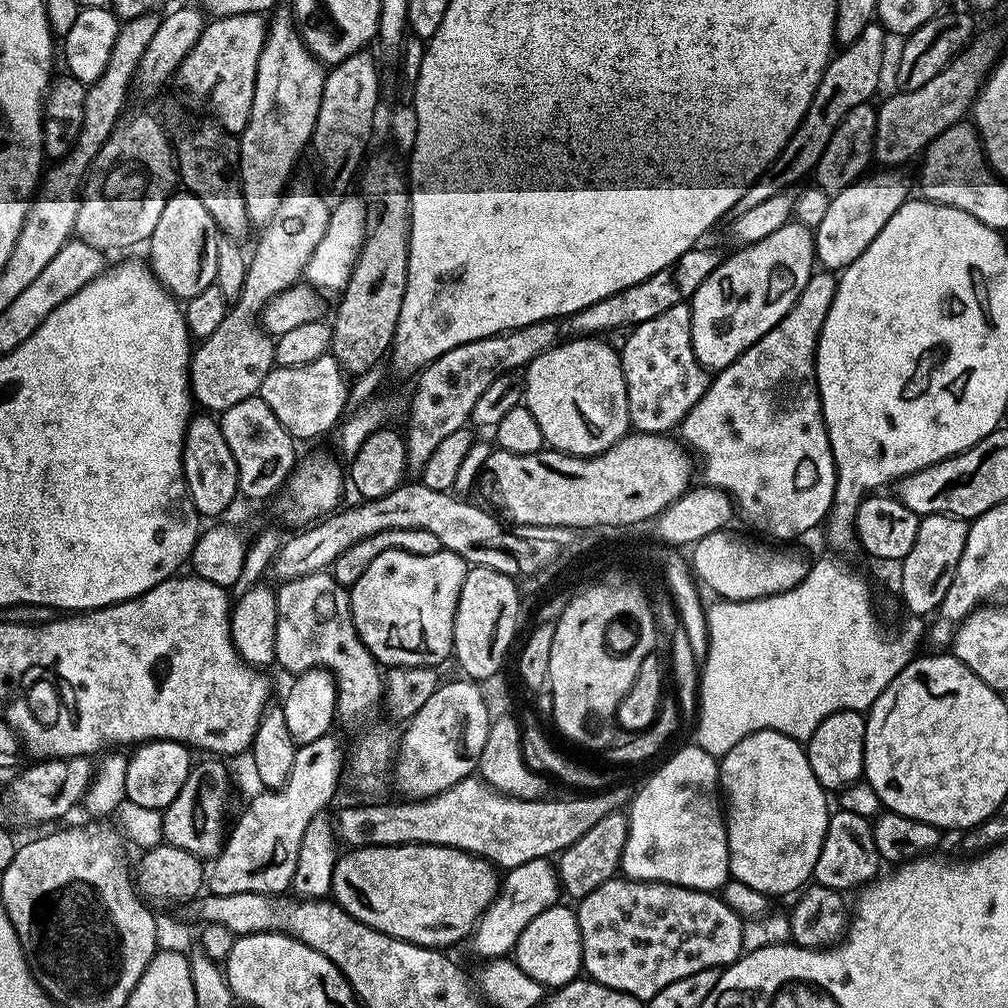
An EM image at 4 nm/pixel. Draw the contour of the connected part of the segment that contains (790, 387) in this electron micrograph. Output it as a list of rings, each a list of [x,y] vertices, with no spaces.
[[[813,271],[812,277],[808,279],[802,290],[802,294],[798,294],[798,302],[794,302],[794,306],[784,315],[782,322],[778,322],[778,326],[774,326],[765,336],[758,338],[758,342],[754,342],[754,346],[750,346],[734,362],[730,362],[730,366],[719,369],[711,377],[708,389],[704,391],[702,398],[698,398],[695,406],[689,410],[678,429],[679,439],[695,453],[698,460],[698,455],[700,455],[700,460],[704,463],[703,483],[707,487],[720,488],[727,492],[734,505],[734,512],[738,520],[749,524],[753,528],[753,530],[751,529],[753,533],[764,538],[771,538],[776,542],[792,542],[795,541],[792,540],[795,536],[804,536],[811,528],[816,528],[819,524],[821,527],[827,521],[828,513],[832,510],[832,499],[836,493],[836,463],[830,450],[830,438],[822,414],[822,402],[816,381],[816,347],[820,331],[826,322],[826,314],[830,314],[830,302],[834,302],[836,281],[837,277],[831,271]]]

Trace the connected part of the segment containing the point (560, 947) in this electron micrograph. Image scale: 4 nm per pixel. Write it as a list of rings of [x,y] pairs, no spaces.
[[[553,906],[542,910],[518,938],[514,949],[514,961],[532,979],[543,984],[545,989],[555,990],[563,984],[577,979],[582,972],[582,938],[579,922],[574,918],[573,909]]]

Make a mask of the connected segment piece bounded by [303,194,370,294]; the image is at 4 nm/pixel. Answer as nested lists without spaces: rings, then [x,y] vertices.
[[[350,195],[337,199],[340,201],[334,204],[334,207],[329,211],[326,234],[322,234],[322,238],[318,241],[318,246],[314,246],[314,254],[310,254],[310,262],[306,262],[304,267],[303,279],[317,293],[343,293],[345,286],[348,284],[350,274],[360,258],[364,237],[367,236],[370,227],[370,212],[368,216],[367,210],[369,211],[369,209],[359,195],[357,195],[358,197]]]

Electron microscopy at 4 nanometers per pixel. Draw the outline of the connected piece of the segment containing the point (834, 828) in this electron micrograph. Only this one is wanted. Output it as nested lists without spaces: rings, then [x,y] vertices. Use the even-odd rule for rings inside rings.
[[[836,810],[828,817],[826,826],[826,838],[822,842],[822,854],[818,854],[818,862],[812,871],[815,883],[834,889],[836,892],[847,893],[847,888],[853,890],[877,879],[876,872],[882,867],[882,861],[878,854],[878,846],[874,846],[874,830],[872,829],[872,820],[866,817],[860,817],[858,814],[848,813]]]

